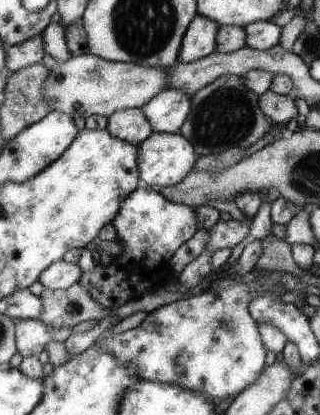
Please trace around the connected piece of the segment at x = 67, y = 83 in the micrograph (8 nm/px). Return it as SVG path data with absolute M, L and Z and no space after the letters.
M88 52L56 64L44 80L41 90L51 111L56 110L72 117L82 115L86 119L92 114L103 118L110 117L118 110L141 108L166 87L167 68L105 60Z

